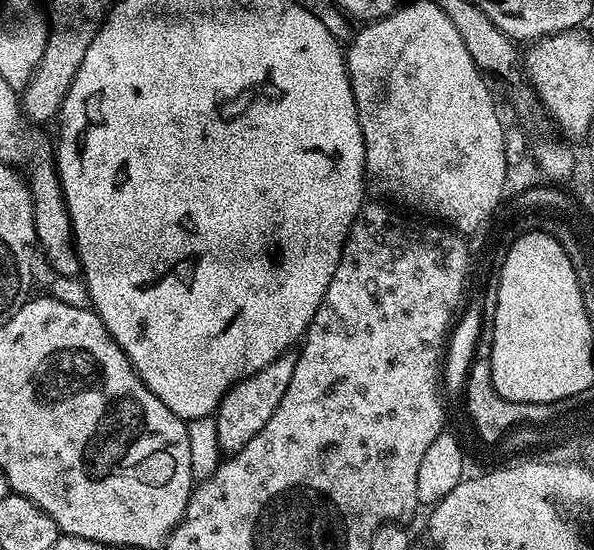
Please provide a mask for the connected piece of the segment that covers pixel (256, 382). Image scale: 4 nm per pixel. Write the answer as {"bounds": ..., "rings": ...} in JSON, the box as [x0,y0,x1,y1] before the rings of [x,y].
{"bounds":[213,351,299,453],"rings":[[[294,351],[282,352],[276,360],[269,362],[269,366],[265,366],[265,370],[257,370],[257,374],[237,382],[225,393],[213,413],[217,422],[219,447],[224,453],[241,451],[249,438],[257,438],[257,434],[261,434],[265,422],[273,418],[273,410],[277,410],[281,398],[285,398],[285,389],[293,379],[293,370],[298,361],[299,356]]]}

